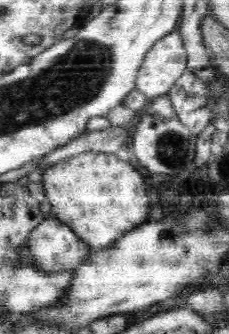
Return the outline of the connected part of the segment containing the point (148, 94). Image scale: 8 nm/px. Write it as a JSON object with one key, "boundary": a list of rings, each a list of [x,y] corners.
{"boundary":[[[177,29],[160,40],[147,53],[137,71],[135,89],[147,102],[155,100],[156,97],[167,96],[187,67],[187,53]]]}

